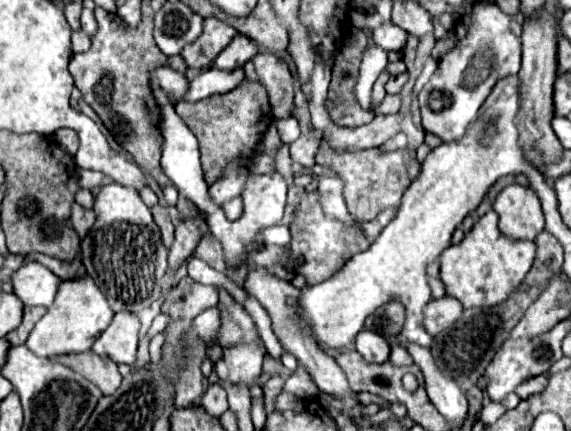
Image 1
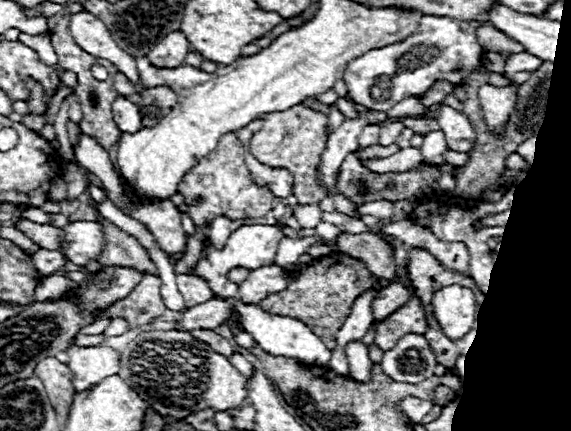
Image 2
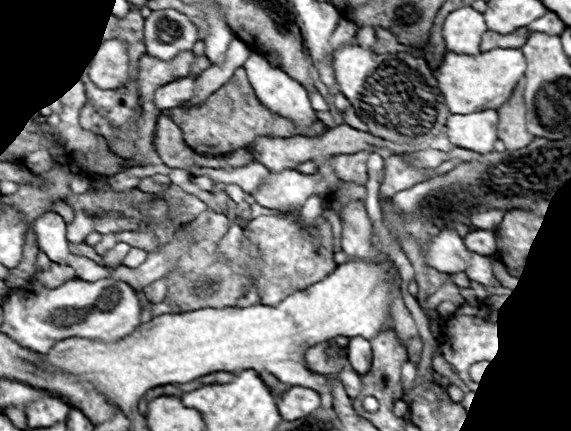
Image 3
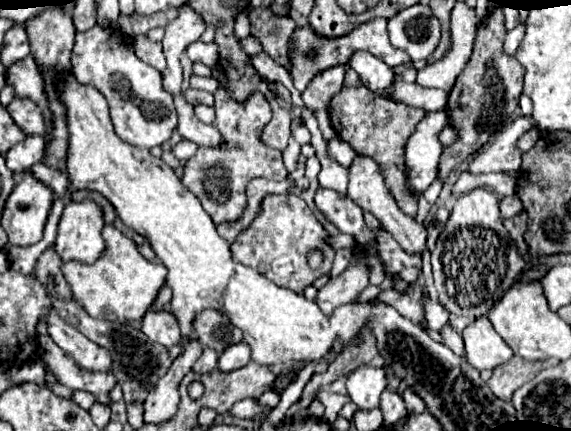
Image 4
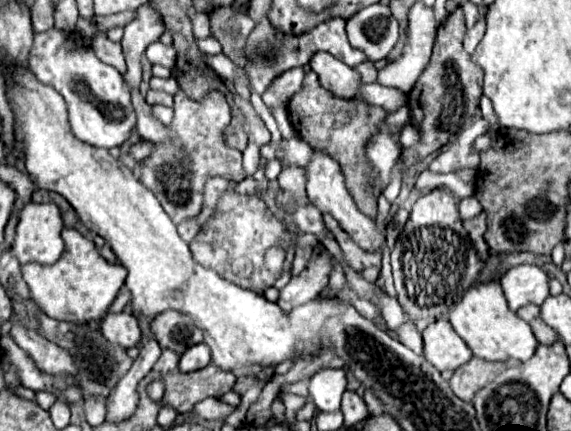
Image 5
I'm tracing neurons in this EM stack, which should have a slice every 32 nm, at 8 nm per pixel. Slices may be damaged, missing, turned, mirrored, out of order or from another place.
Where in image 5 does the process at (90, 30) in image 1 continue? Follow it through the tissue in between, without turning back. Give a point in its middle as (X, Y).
(471, 10)

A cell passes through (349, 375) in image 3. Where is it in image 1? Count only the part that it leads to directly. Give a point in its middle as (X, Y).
(399, 356)

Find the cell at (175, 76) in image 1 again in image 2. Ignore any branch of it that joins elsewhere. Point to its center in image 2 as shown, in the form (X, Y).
(360, 365)

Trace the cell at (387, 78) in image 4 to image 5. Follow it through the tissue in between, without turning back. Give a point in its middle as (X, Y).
(343, 82)

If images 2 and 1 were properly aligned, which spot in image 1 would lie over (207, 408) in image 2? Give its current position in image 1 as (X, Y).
(96, 218)

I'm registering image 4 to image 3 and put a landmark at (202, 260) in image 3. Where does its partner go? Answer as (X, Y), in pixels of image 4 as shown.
(237, 173)

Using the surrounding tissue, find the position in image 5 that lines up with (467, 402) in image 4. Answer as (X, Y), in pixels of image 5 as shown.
(427, 402)

